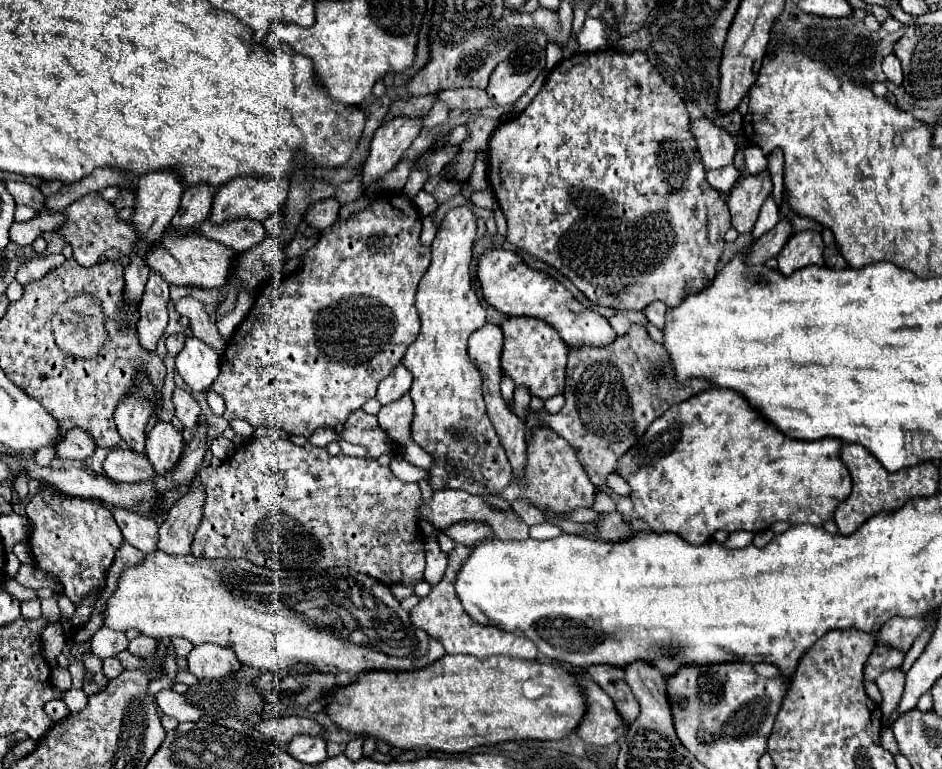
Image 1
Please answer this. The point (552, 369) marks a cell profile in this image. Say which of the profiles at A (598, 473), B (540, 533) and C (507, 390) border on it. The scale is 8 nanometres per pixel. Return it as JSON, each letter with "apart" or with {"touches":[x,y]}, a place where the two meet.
{"A":{"touches":[566,363]},"B":"apart","C":{"touches":[510,379]}}

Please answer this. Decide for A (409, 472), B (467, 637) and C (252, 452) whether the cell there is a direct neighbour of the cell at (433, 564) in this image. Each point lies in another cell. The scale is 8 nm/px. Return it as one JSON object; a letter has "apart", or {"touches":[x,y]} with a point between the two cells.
{"A":"apart","B":{"touches":[444,571]},"C":{"touches":[424,557]}}

